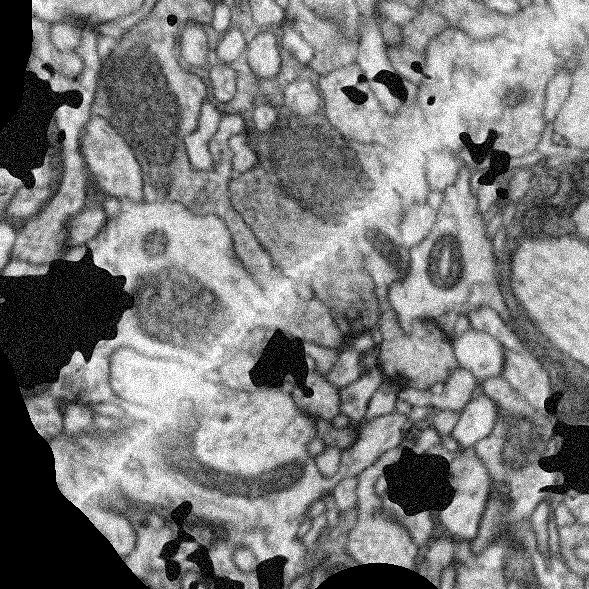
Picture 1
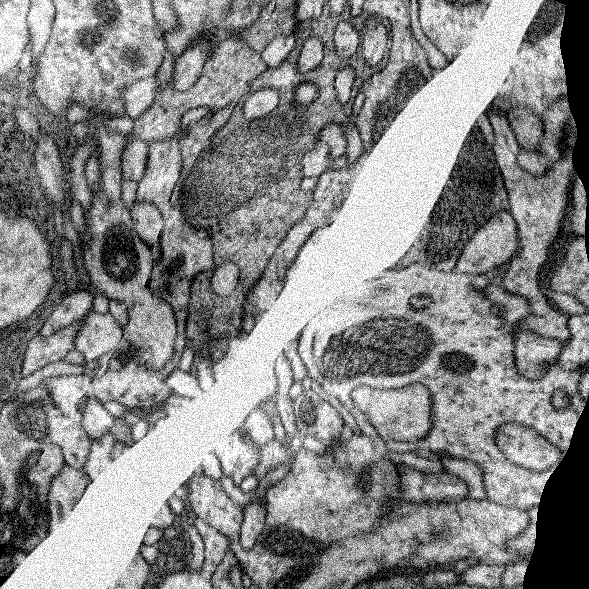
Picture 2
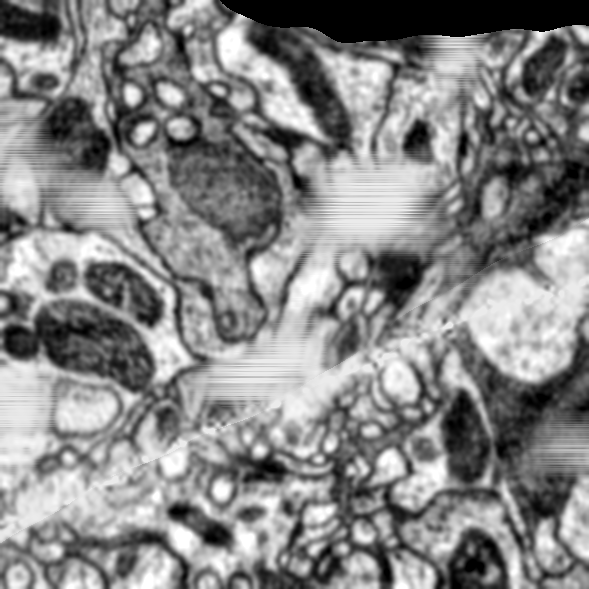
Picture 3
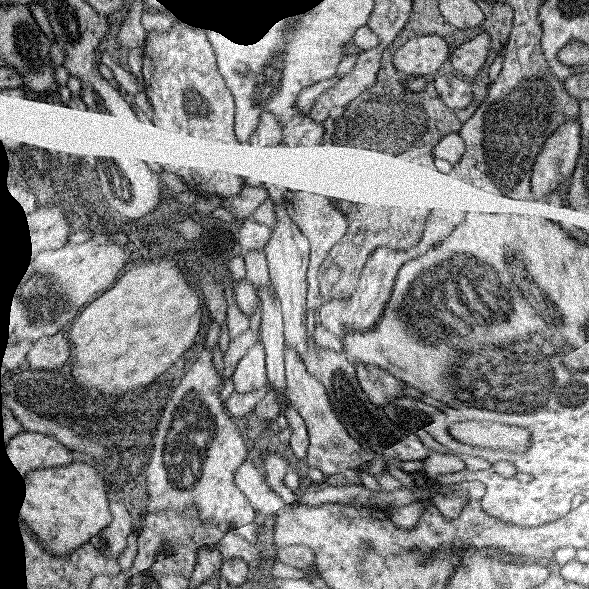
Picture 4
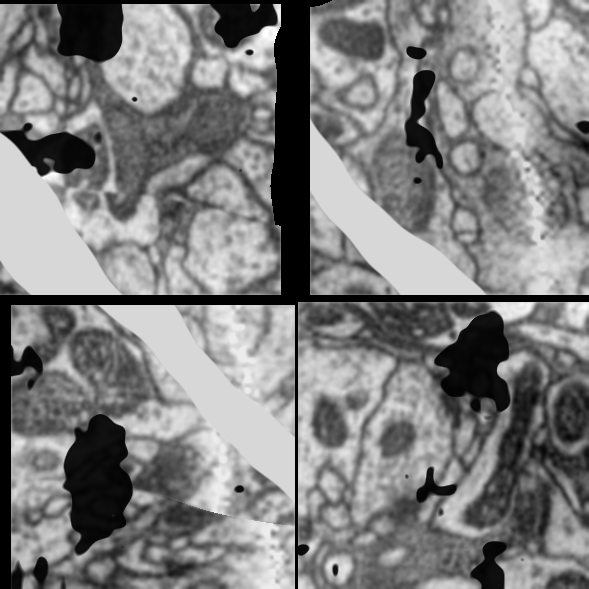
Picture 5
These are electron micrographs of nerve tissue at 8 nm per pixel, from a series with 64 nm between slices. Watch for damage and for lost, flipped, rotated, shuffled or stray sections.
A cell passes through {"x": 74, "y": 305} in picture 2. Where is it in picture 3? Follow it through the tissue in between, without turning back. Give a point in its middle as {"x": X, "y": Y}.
{"x": 455, "y": 451}

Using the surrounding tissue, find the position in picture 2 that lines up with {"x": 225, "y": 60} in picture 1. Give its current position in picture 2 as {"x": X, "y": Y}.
{"x": 346, "y": 54}

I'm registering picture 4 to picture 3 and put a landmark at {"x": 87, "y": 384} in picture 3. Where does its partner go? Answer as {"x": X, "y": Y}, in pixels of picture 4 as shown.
{"x": 496, "y": 422}

